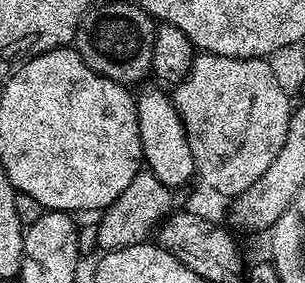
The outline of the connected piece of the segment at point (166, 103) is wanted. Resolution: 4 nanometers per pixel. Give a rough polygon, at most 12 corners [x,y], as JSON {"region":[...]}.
{"region":[[173,98],[136,99],[145,166],[171,189],[195,178]]}

